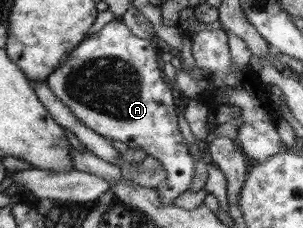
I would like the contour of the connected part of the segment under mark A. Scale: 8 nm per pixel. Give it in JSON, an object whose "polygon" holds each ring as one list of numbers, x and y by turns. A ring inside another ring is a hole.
{"polygon":[[113,19,98,32,84,39,68,56,59,69,45,79,55,97,79,117,82,123,92,128,92,131,114,141,122,141,130,148,141,148,148,156,161,163,167,173,167,181,157,188,158,197,162,203,173,205,174,199,189,189,195,181,197,168,194,159,188,151,188,146,176,123,176,99,174,90,170,89,162,77,164,73,158,69,158,55,152,49,148,39,136,37,123,21]]}

